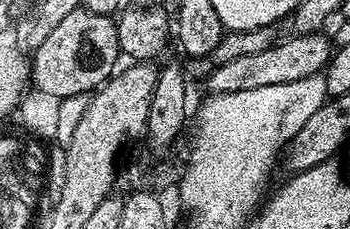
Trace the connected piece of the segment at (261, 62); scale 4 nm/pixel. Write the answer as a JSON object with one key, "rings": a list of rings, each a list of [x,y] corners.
{"rings":[[[325,32],[297,33],[288,41],[275,43],[256,55],[240,55],[236,59],[217,64],[207,79],[211,94],[232,91],[252,91],[256,87],[272,87],[280,83],[296,83],[296,79],[317,77],[330,64],[332,41]]]}

